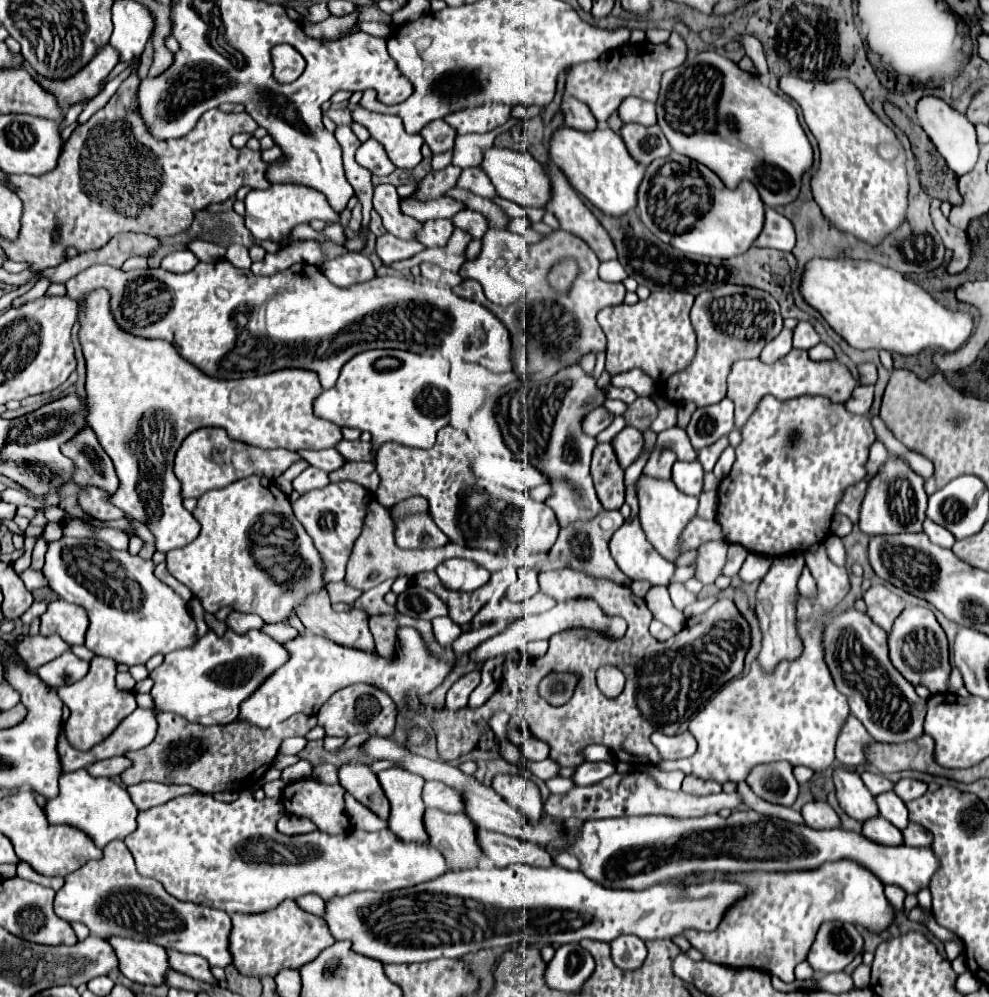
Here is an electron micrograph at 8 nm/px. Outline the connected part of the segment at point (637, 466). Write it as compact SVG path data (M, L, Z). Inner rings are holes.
M638 457L634 461L634 465L630 465L626 469L626 503L631 507L631 514L626 521L632 520L638 515L639 505L638 499L636 499L636 481L642 475L642 469L644 469L646 461L648 461L648 457Z

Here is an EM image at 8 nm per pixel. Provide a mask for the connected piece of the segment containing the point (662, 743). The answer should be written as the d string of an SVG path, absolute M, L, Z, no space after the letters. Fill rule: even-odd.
M688 731L672 735L672 737L664 733L654 733L650 741L660 751L662 759L684 759L684 757L694 755L696 751L696 739Z

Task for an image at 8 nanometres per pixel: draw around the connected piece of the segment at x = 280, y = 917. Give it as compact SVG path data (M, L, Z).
M282 901L276 909L264 913L232 913L232 925L230 949L234 965L240 973L252 977L276 977L280 969L300 969L314 961L322 949L334 945L324 921L302 911L294 901Z

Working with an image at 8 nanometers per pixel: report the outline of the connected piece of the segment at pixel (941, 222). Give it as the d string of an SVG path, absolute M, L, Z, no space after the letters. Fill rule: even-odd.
M938 199L930 201L930 215L932 215L934 229L942 237L942 243L946 245L946 249L954 251L946 271L950 275L956 275L956 273L964 271L968 267L968 261L970 261L970 241L968 241L966 231L964 229L956 229L954 225L950 225L950 221L940 211L940 201Z

